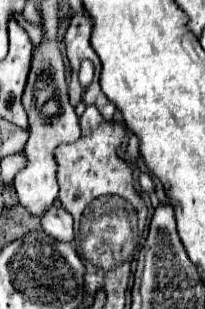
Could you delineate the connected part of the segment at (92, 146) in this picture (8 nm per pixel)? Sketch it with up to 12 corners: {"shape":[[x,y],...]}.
{"shape":[[87,106],[81,138],[57,146],[59,202],[81,220],[117,194],[147,218],[133,166],[117,156],[125,128]]}

